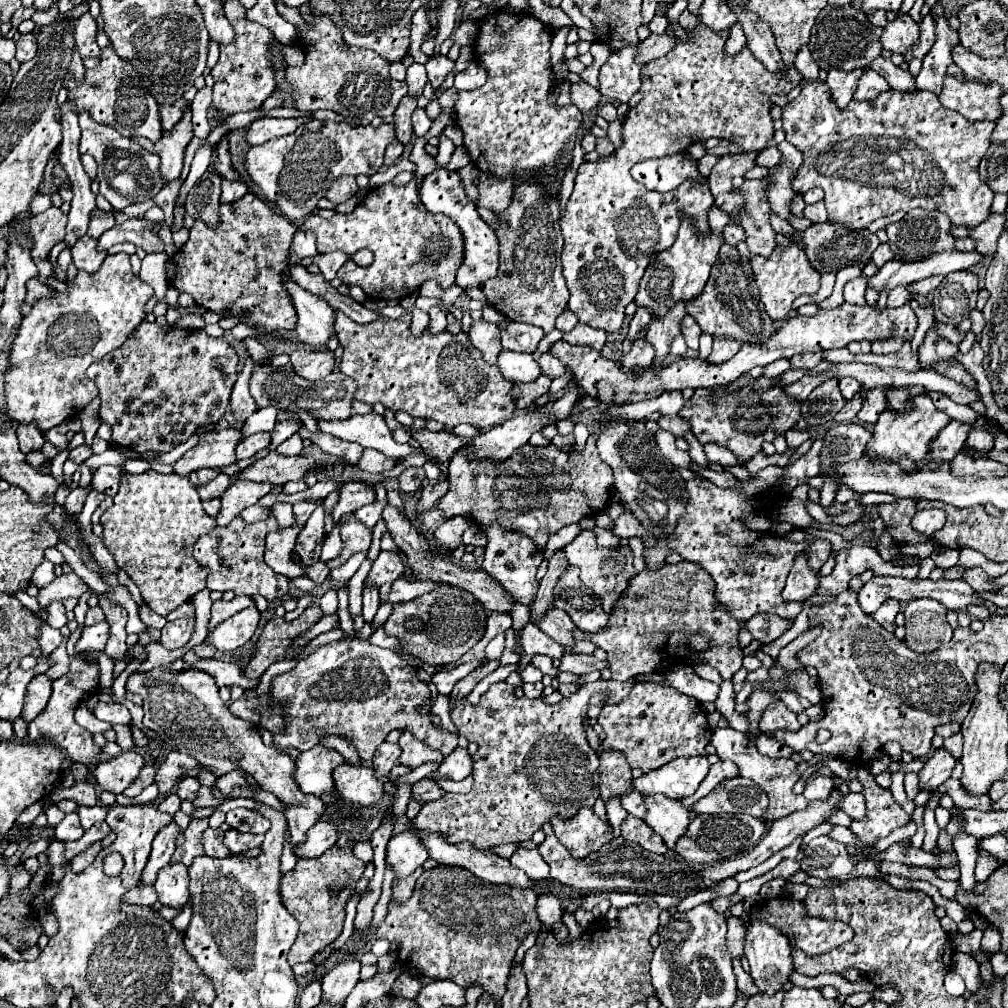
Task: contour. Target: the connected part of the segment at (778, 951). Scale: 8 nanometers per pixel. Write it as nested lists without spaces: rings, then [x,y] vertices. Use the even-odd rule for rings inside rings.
[[[749,920],[747,930],[745,930],[745,958],[749,960],[751,966],[751,978],[755,986],[761,990],[761,994],[775,994],[781,990],[783,982],[787,982],[789,974],[793,972],[793,962],[791,962],[791,944],[789,940],[777,932],[777,928],[761,922],[761,920]]]

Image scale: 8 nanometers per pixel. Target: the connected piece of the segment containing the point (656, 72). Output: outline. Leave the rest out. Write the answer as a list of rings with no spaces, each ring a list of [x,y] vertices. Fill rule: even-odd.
[[[699,22],[699,26],[697,26],[693,32],[687,32],[687,36],[689,36],[687,42],[681,42],[679,36],[675,34],[675,30],[673,30],[671,26],[667,28],[667,32],[669,32],[669,36],[673,36],[673,38],[677,40],[677,44],[673,46],[673,52],[667,52],[663,58],[653,60],[653,62],[649,62],[649,64],[645,64],[645,66],[641,68],[641,92],[643,92],[643,100],[641,100],[637,106],[629,108],[629,114],[627,114],[627,118],[625,118],[623,124],[621,124],[623,146],[621,146],[619,150],[615,150],[613,154],[609,154],[609,156],[605,156],[605,158],[599,158],[597,162],[583,162],[583,164],[577,168],[573,194],[571,194],[567,206],[565,206],[565,212],[563,212],[561,220],[559,220],[561,232],[563,232],[563,236],[565,236],[565,246],[563,246],[561,262],[563,262],[563,276],[565,276],[567,288],[569,288],[569,292],[571,292],[569,308],[575,312],[575,316],[579,318],[579,322],[589,324],[589,326],[593,326],[593,328],[601,328],[601,330],[605,330],[605,332],[617,332],[617,330],[621,328],[623,318],[625,318],[625,306],[635,300],[637,284],[639,284],[639,280],[641,280],[641,276],[643,276],[643,272],[645,272],[645,268],[647,268],[651,256],[653,256],[655,252],[661,252],[661,250],[669,248],[669,246],[675,242],[677,230],[679,230],[679,224],[681,224],[679,214],[685,212],[687,216],[691,216],[691,218],[695,220],[697,228],[699,228],[701,232],[705,232],[707,226],[709,226],[709,222],[707,222],[707,210],[709,210],[711,204],[713,204],[713,194],[709,192],[707,184],[693,184],[691,180],[683,182],[675,192],[665,192],[665,194],[649,192],[645,186],[637,184],[637,182],[629,176],[631,166],[637,164],[637,162],[641,162],[641,160],[645,160],[645,158],[671,156],[671,154],[675,154],[675,152],[685,152],[691,144],[695,144],[695,142],[705,142],[707,138],[717,138],[717,140],[723,140],[723,138],[725,138],[725,140],[729,140],[729,142],[740,145],[743,148],[743,152],[760,152],[771,144],[773,132],[775,132],[775,130],[773,130],[773,118],[771,118],[771,114],[769,114],[769,108],[771,108],[771,100],[769,100],[769,98],[771,98],[773,94],[789,94],[789,90],[791,90],[789,80],[783,78],[783,76],[771,74],[771,72],[751,54],[749,46],[745,46],[745,48],[743,48],[741,52],[737,52],[737,54],[727,54],[727,52],[725,52],[725,42],[727,42],[727,38],[729,38],[729,28],[727,28],[727,30],[721,30],[721,32],[715,32],[715,30],[711,30],[709,26],[705,26],[703,22]]]

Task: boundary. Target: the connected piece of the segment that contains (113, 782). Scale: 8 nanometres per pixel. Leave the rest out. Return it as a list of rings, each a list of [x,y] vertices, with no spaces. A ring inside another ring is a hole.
[[[123,752],[99,766],[93,768],[93,778],[101,786],[101,790],[121,794],[141,772],[145,766],[143,756],[137,752]]]

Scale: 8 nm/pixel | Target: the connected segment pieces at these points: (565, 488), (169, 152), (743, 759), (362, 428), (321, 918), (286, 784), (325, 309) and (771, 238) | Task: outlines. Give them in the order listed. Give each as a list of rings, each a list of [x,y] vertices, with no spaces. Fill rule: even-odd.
[[[591,434],[583,452],[561,450],[553,444],[545,448],[525,444],[525,448],[513,452],[511,460],[505,460],[505,464],[477,464],[467,462],[463,454],[453,456],[449,464],[451,488],[437,506],[421,514],[421,530],[429,538],[445,520],[465,516],[479,526],[499,522],[505,528],[523,532],[545,550],[549,534],[599,512],[611,498],[613,472],[601,462],[595,440],[597,434]]]
[[[185,112],[185,118],[181,118],[181,122],[175,124],[175,128],[171,132],[163,134],[159,142],[145,144],[143,138],[133,138],[133,140],[137,144],[141,144],[145,150],[149,150],[161,158],[161,174],[167,182],[171,182],[181,174],[183,154],[185,154],[185,148],[191,138],[193,138],[191,112]]]
[[[717,728],[713,730],[713,738],[711,738],[711,744],[717,748],[717,756],[721,760],[731,760],[739,766],[741,770],[741,776],[743,778],[749,778],[753,780],[757,786],[761,786],[769,798],[769,806],[765,810],[765,816],[763,820],[765,822],[775,822],[779,818],[785,818],[793,812],[799,812],[803,808],[807,808],[809,800],[803,796],[803,794],[795,794],[793,792],[793,786],[797,784],[797,780],[801,778],[801,772],[797,770],[797,762],[793,762],[791,758],[769,758],[769,756],[763,756],[757,752],[757,748],[753,744],[749,744],[749,740],[745,740],[745,734],[733,730],[733,728]]]
[[[375,412],[363,414],[363,416],[357,414],[345,422],[327,422],[327,420],[321,420],[317,416],[315,416],[315,420],[317,420],[317,428],[323,434],[331,434],[331,436],[341,438],[341,440],[357,442],[363,448],[379,450],[381,454],[395,458],[395,460],[403,460],[415,452],[421,452],[421,450],[411,448],[409,444],[397,444],[391,438],[391,430],[385,426],[383,416],[379,416]]]
[[[329,848],[323,856],[315,860],[299,860],[297,866],[283,874],[281,878],[281,898],[285,908],[299,922],[299,936],[289,952],[289,964],[295,966],[299,962],[309,962],[315,952],[329,946],[343,932],[345,922],[345,902],[353,894],[357,880],[363,876],[365,864],[355,858],[351,848]],[[329,868],[335,868],[329,872]]]
[[[155,668],[147,674],[129,676],[127,690],[143,696],[143,724],[157,734],[149,746],[139,750],[147,764],[161,764],[165,756],[175,750],[197,758],[199,764],[215,768],[215,776],[227,774],[231,768],[241,768],[251,774],[261,788],[273,792],[281,802],[289,804],[285,818],[289,824],[293,850],[305,840],[307,830],[323,814],[323,802],[317,796],[309,796],[299,790],[291,778],[295,762],[287,752],[265,746],[261,734],[257,728],[253,728],[253,722],[245,722],[229,712],[225,702],[219,698],[219,686],[215,684],[213,676],[201,670],[169,672],[165,668]]]
[[[285,280],[285,290],[291,296],[297,312],[297,336],[303,344],[325,346],[333,332],[333,310],[325,300],[305,292],[293,280]]]
[[[745,180],[741,184],[741,192],[745,192],[745,220],[741,220],[741,226],[747,234],[749,252],[757,256],[769,256],[777,246],[775,230],[769,224],[771,208],[765,188],[765,180]]]

